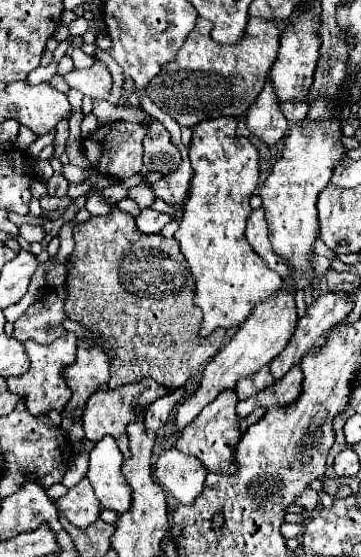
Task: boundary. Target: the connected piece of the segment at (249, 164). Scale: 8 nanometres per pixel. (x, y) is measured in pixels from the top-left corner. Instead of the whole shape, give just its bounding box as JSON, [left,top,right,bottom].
[175,118,283,336]

